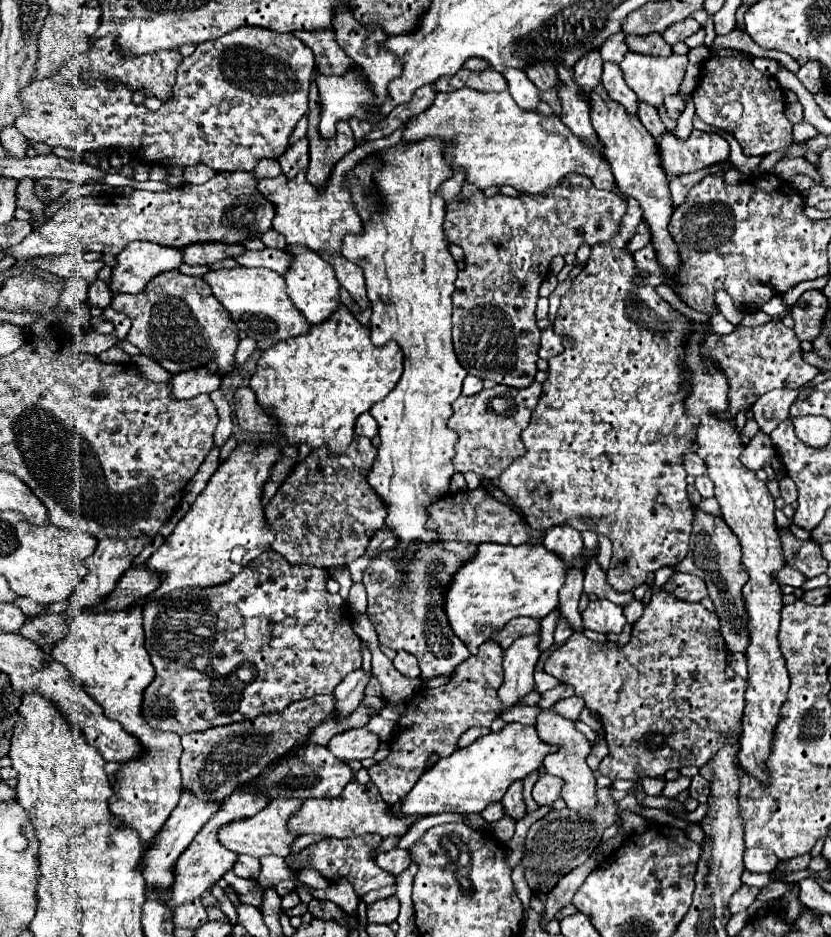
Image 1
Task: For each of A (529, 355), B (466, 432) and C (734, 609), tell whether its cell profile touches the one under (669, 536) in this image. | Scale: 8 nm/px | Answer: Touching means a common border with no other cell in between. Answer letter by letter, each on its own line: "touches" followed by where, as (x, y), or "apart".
A: touches (617, 231)
B: touches (521, 435)
C: touches (689, 536)

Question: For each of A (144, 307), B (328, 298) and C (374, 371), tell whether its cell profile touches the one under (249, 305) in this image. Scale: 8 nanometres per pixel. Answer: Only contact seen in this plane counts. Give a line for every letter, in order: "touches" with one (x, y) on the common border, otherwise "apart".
A: touches (220, 303)
B: touches (292, 302)
C: touches (292, 336)

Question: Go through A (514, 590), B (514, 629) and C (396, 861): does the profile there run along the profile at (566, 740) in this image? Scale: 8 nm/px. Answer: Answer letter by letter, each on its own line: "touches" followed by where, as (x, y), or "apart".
A: apart
B: apart
C: apart

